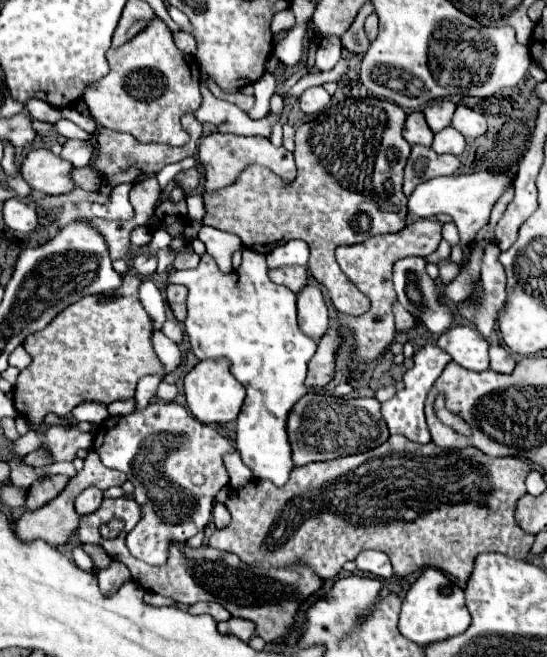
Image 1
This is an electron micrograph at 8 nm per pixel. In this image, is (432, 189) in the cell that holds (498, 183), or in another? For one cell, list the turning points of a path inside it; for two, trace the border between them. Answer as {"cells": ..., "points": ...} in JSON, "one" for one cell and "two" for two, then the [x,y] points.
{"cells":"one","points":[[465,195]]}

